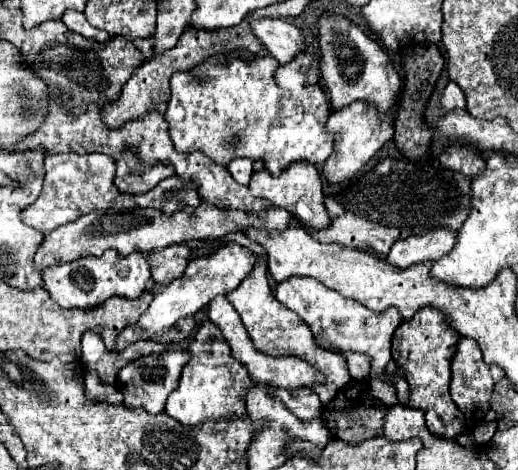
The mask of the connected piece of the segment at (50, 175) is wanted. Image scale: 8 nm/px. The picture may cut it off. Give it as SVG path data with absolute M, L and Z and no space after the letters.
M49 154L45 158L45 182L43 182L43 190L37 198L37 202L29 208L25 208L21 212L23 218L27 218L25 222L39 230L41 234L49 234L53 232L57 226L63 226L67 222L77 220L77 216L89 214L89 212L97 212L97 210L133 210L133 208L143 208L143 206L153 206L159 210L165 210L165 214L173 214L177 210L169 208L175 204L175 190L179 188L179 208L183 210L185 206L193 206L197 208L203 198L199 196L199 186L193 182L183 182L179 180L179 186L175 186L175 178L171 178L171 184L165 184L165 190L169 188L171 192L163 192L161 190L151 190L143 196L133 196L133 194L123 194L117 190L117 186L113 184L115 178L115 162L111 156L105 154Z

